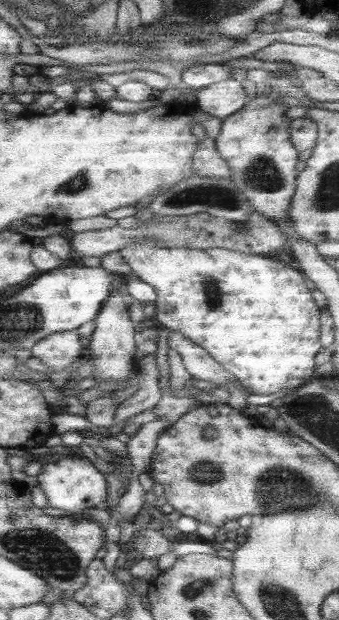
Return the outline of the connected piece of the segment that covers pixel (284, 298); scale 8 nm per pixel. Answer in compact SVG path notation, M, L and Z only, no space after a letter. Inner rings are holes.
M145 241L143 243L135 243L126 249L120 251L129 261L131 269L136 273L137 277L149 283L158 294L155 306L156 321L158 328L167 328L170 333L176 332L182 334L184 338L194 342L194 344L202 347L209 355L212 355L218 363L232 375L238 379L238 384L241 389L252 395L269 395L278 393L283 389L296 389L308 379L314 376L315 356L321 349L319 344L319 310L320 308L314 305L308 287L304 285L304 276L300 279L300 270L294 267L284 269L284 263L279 260L274 261L270 257L262 257L260 254L240 253L240 251L228 251L228 249L190 249L190 248L167 248L157 247L152 243Z

